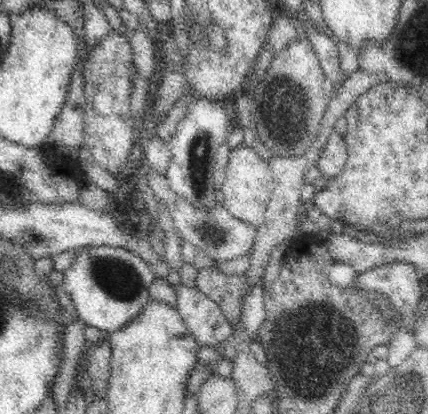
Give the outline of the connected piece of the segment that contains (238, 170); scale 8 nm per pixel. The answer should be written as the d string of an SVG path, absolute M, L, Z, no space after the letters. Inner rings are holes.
M241 145L230 151L220 200L231 217L247 225L261 227L274 193L273 189L274 183L268 163L263 162L252 148Z

